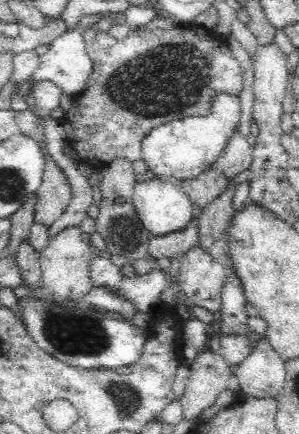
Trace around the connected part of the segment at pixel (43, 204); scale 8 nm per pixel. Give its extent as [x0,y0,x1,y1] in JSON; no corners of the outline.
[33,152,72,229]

